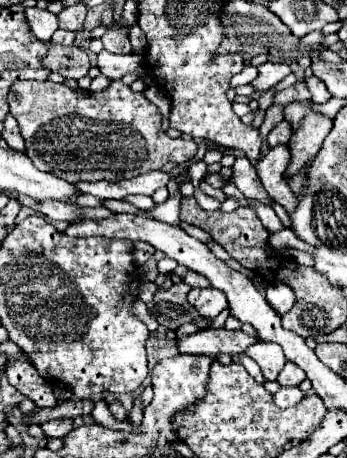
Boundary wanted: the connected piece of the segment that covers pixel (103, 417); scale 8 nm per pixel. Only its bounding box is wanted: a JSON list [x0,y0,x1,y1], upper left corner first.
[92,401,136,433]

